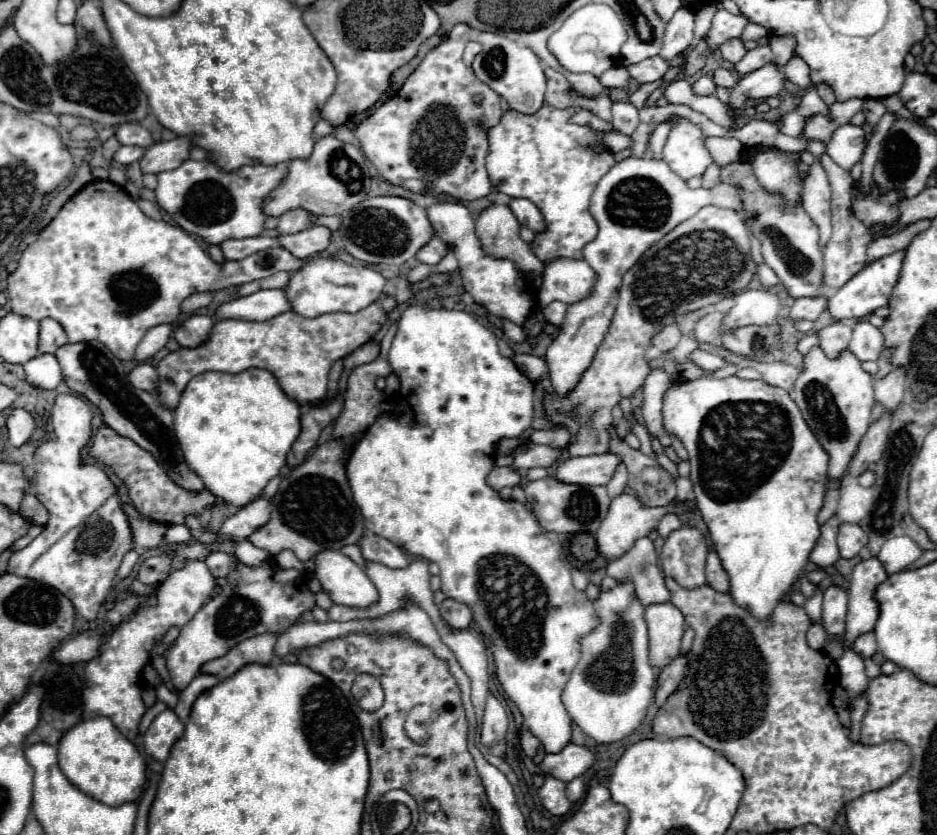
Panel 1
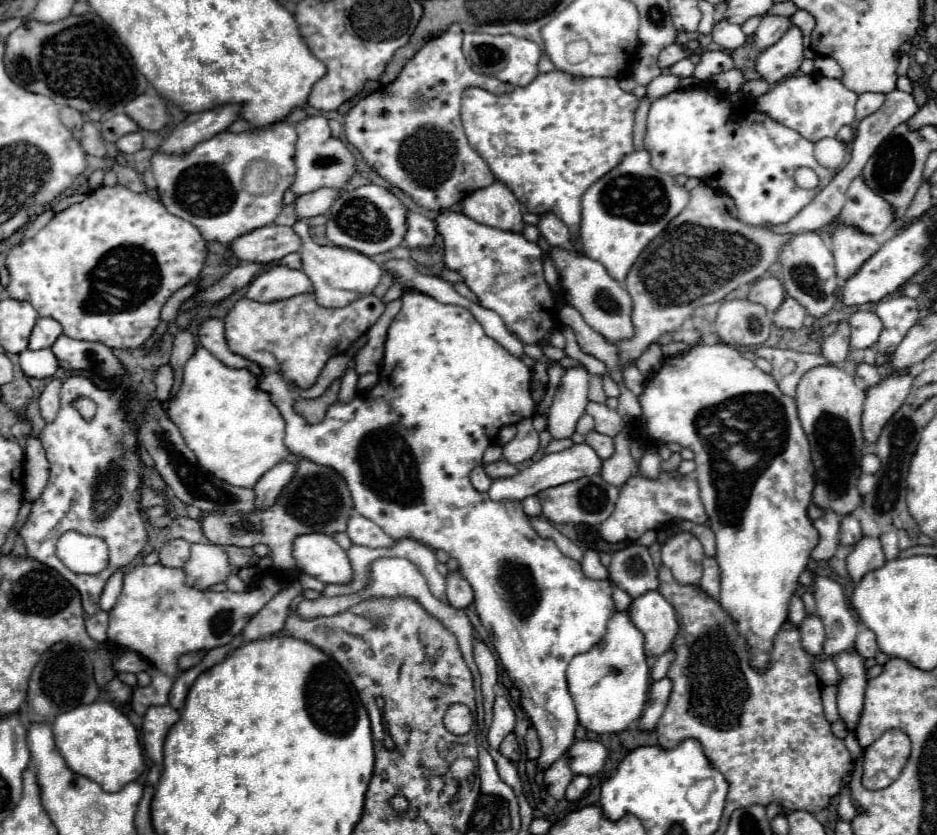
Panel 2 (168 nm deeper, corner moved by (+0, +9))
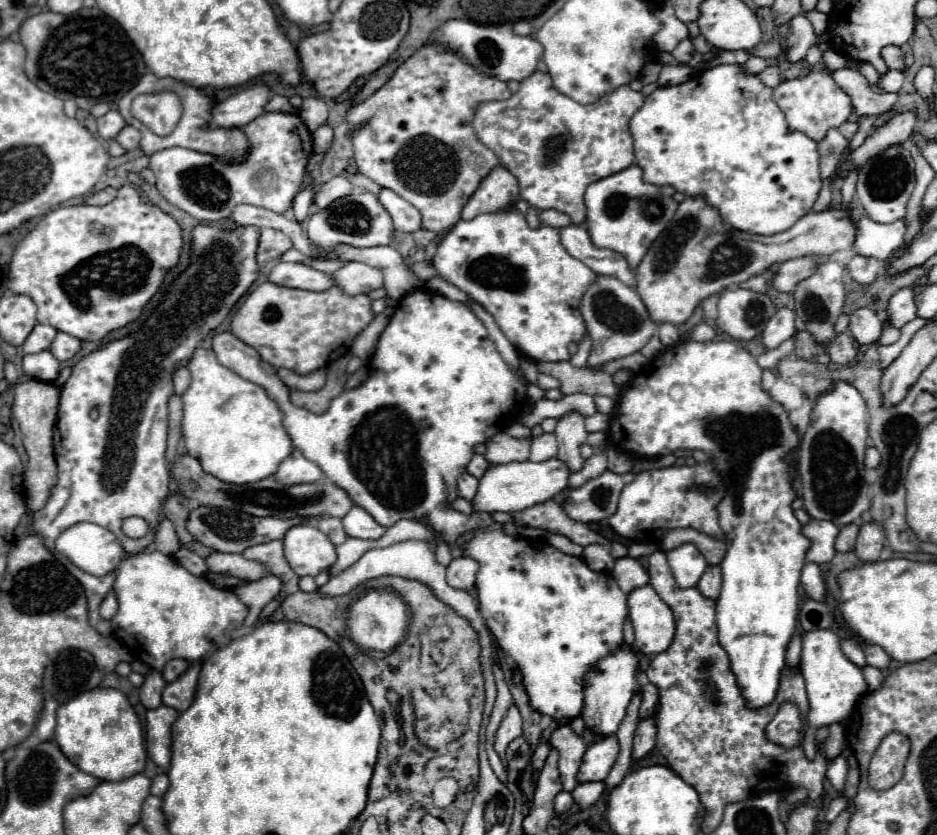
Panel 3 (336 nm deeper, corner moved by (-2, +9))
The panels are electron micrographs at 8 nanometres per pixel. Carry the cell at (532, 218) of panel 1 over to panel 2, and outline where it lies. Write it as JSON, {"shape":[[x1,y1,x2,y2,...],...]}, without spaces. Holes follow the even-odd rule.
{"shape":[[551,212,539,214,539,224,537,224,541,236,547,240,551,246,563,246,563,248,575,248,575,242,569,242,569,230,567,226]]}

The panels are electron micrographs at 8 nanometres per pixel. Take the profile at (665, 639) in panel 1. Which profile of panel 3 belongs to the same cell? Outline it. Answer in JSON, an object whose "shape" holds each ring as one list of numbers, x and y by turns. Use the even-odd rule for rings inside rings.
{"shape":[[639,586,627,596,629,618,635,630,635,648,643,654,659,654,673,642,675,620,671,608,649,586]]}

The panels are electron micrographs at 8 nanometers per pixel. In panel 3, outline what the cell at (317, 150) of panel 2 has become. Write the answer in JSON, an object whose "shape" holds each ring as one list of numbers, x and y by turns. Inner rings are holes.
{"shape":[[309,96,309,98,303,100,303,110,299,112,299,116,303,118,303,122,307,122,307,128,313,132,313,130,317,130,319,126,323,126,327,122,329,108,317,96]]}

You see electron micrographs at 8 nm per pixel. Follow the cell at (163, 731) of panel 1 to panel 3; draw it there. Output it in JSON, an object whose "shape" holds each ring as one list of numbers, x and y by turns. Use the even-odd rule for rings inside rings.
{"shape":[[169,706,147,712,147,752,149,758,165,770,171,764,171,726,175,720,177,712]]}

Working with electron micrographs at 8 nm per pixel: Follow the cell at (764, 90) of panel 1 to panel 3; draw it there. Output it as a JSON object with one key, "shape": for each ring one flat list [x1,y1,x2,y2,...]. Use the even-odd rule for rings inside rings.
{"shape":[[797,14,791,22,791,34,787,38,787,50,781,54,781,60,799,62,805,58,807,50,817,42,817,34,805,14]]}

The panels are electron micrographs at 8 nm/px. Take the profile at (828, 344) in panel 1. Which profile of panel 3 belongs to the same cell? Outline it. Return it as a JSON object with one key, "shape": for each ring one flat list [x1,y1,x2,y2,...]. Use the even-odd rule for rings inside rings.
{"shape":[[837,334,835,342,831,342,831,346,827,348,831,362,835,364,849,364,855,360,857,356,857,348,855,348,855,340,849,334]]}

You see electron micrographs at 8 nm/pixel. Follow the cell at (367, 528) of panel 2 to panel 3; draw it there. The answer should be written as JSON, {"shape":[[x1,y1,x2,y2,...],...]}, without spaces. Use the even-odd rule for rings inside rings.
{"shape":[[353,506,347,516,343,518,345,532,353,538,365,538,365,540,375,540,383,534,383,526,373,520,369,512,365,512,361,506]]}

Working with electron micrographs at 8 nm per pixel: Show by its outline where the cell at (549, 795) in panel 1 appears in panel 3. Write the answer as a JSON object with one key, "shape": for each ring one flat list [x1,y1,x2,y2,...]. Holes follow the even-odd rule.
{"shape":[[559,726,553,730,549,736,551,748,559,752,559,772,561,772,561,782,567,792,571,792,577,786,577,770,581,764,581,758,587,750,585,742,581,740,579,734,573,732,571,726]]}

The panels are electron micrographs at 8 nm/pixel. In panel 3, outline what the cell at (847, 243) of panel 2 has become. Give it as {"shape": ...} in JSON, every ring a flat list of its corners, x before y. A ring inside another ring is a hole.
{"shape":[[853,256,853,260,847,266,851,278,859,284,871,284,879,272,883,270,883,262,877,258,863,258,863,256]]}

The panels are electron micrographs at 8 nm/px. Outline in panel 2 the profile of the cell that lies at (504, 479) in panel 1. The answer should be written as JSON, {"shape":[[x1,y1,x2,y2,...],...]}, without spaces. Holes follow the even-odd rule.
{"shape":[[481,464,481,466,477,466,477,468,473,470,473,474,471,474,471,482,473,482,473,486,475,486,477,490,487,492,487,490,489,490,489,486,491,486,491,482,493,482,493,478,491,478,491,476,487,476,485,466]]}

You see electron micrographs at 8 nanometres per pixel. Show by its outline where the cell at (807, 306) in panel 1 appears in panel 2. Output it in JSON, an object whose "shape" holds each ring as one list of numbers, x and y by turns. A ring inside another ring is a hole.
{"shape":[[785,298,783,304,777,308,773,314,773,322,779,328,801,328,803,320,807,316,807,310,795,300,795,298]]}

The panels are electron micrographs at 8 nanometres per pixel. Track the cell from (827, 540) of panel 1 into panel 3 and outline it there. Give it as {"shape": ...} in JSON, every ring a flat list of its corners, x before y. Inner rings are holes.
{"shape":[[811,520,803,526,801,532,811,540,811,548,807,550,807,562,831,562,831,558,835,556,835,538,839,534,839,526,835,526,833,522]]}

